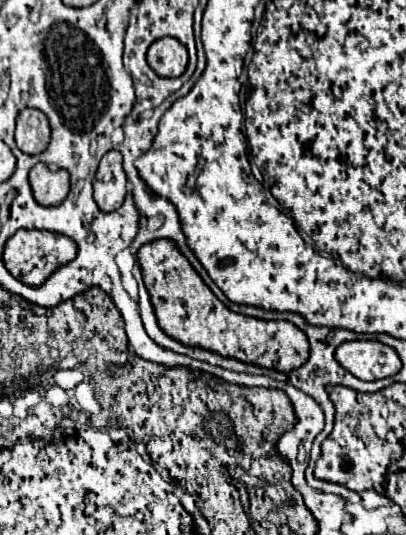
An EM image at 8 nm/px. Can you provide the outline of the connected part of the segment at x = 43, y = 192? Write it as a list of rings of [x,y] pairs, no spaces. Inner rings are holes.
[[[36,163],[30,171],[30,185],[40,205],[60,205],[70,191],[70,175],[66,169],[50,169],[46,163]]]

